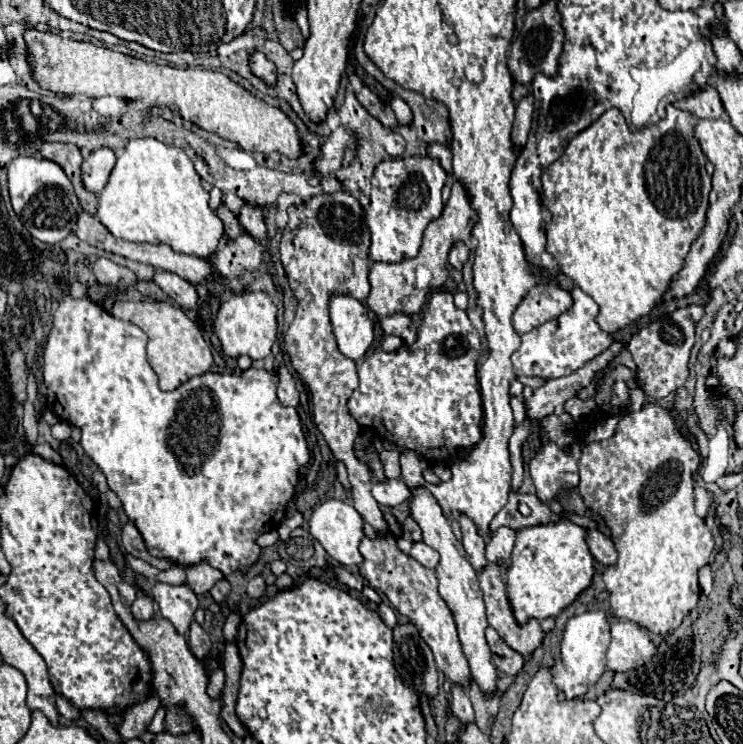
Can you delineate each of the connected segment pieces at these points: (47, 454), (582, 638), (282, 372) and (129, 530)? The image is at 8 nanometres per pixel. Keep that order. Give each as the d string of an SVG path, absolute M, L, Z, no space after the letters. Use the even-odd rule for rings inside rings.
M36 444L34 454L42 456L44 460L50 460L50 462L54 462L54 464L62 464L62 456L60 456L50 444Z
M592 610L592 612L572 616L566 622L562 644L560 644L560 658L556 658L554 666L550 668L552 680L558 688L560 702L586 694L586 690L598 682L598 678L606 670L608 644L610 644L610 626L602 610Z
M280 364L280 368L278 368L278 378L280 378L280 384L278 384L280 402L288 404L288 406L298 406L298 390L294 384L294 376L290 374L290 370L284 364Z
M126 522L126 524L122 526L122 546L124 546L124 550L126 550L128 554L132 554L134 558L142 558L142 560L158 566L158 558L154 558L154 556L148 554L146 544L144 544L140 532L136 530L136 526L134 526L132 522Z

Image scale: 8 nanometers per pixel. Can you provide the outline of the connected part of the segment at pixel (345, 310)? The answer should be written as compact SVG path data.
M332 296L330 320L340 352L354 362L362 360L374 340L374 330L366 316L366 306L352 296Z

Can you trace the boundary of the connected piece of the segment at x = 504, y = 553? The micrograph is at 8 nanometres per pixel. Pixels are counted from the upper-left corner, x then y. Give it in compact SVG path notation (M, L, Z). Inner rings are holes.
M500 528L494 532L486 544L486 558L488 562L504 562L508 560L512 548L514 548L516 532L510 528Z

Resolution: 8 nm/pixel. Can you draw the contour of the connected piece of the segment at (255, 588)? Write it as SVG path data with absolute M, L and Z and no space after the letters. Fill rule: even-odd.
M258 574L258 576L254 576L254 578L248 582L246 594L248 594L250 598L260 598L260 596L264 594L264 590L266 590L266 584L264 584L264 576L262 576L262 574Z

